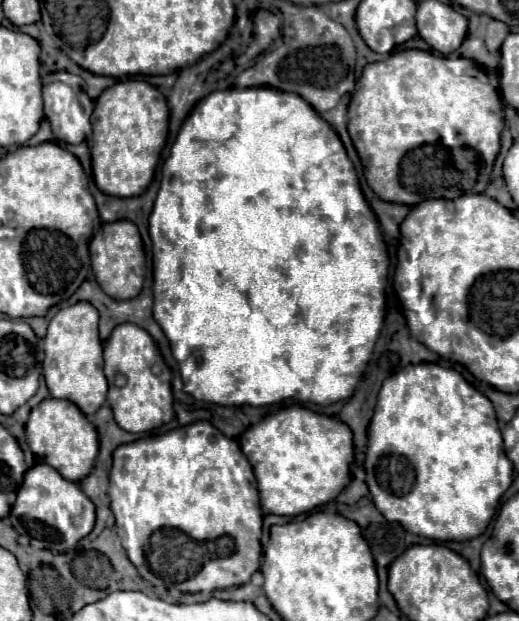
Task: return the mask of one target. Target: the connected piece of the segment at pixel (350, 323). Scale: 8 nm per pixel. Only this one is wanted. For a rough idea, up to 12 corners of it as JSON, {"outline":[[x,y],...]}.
{"outline":[[212,91],[148,221],[216,405],[352,397],[389,258],[296,93]]}

